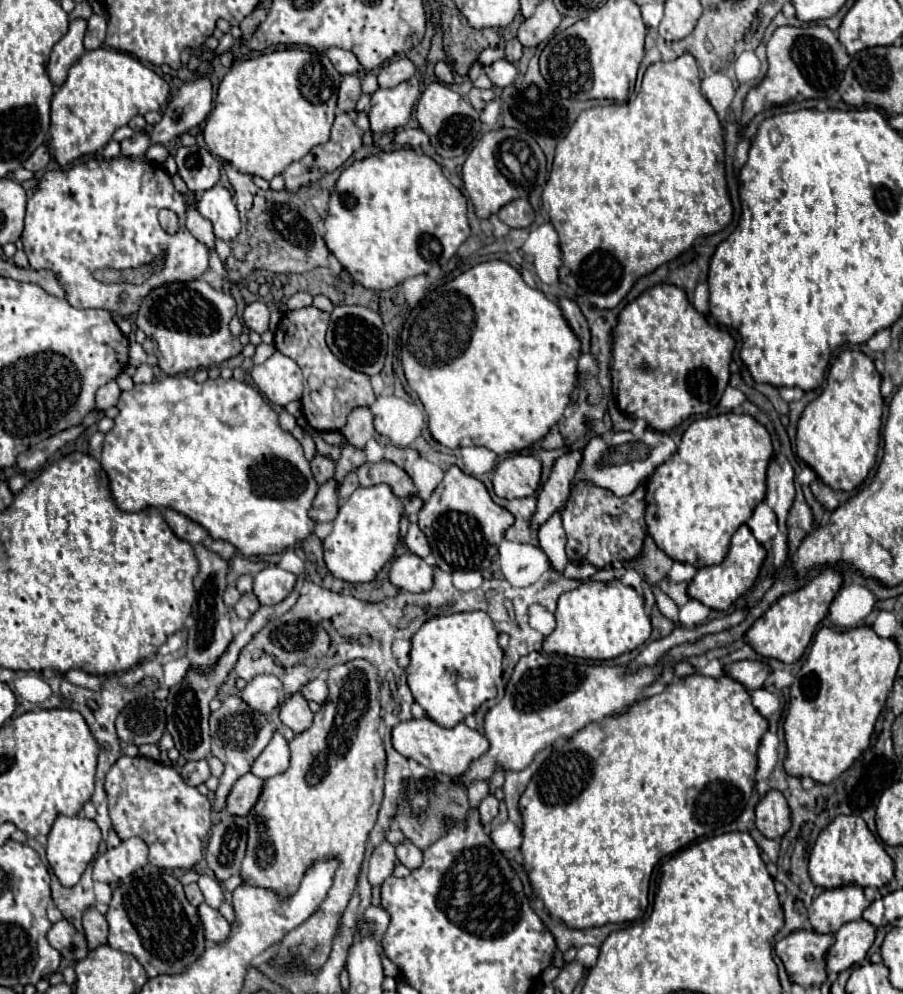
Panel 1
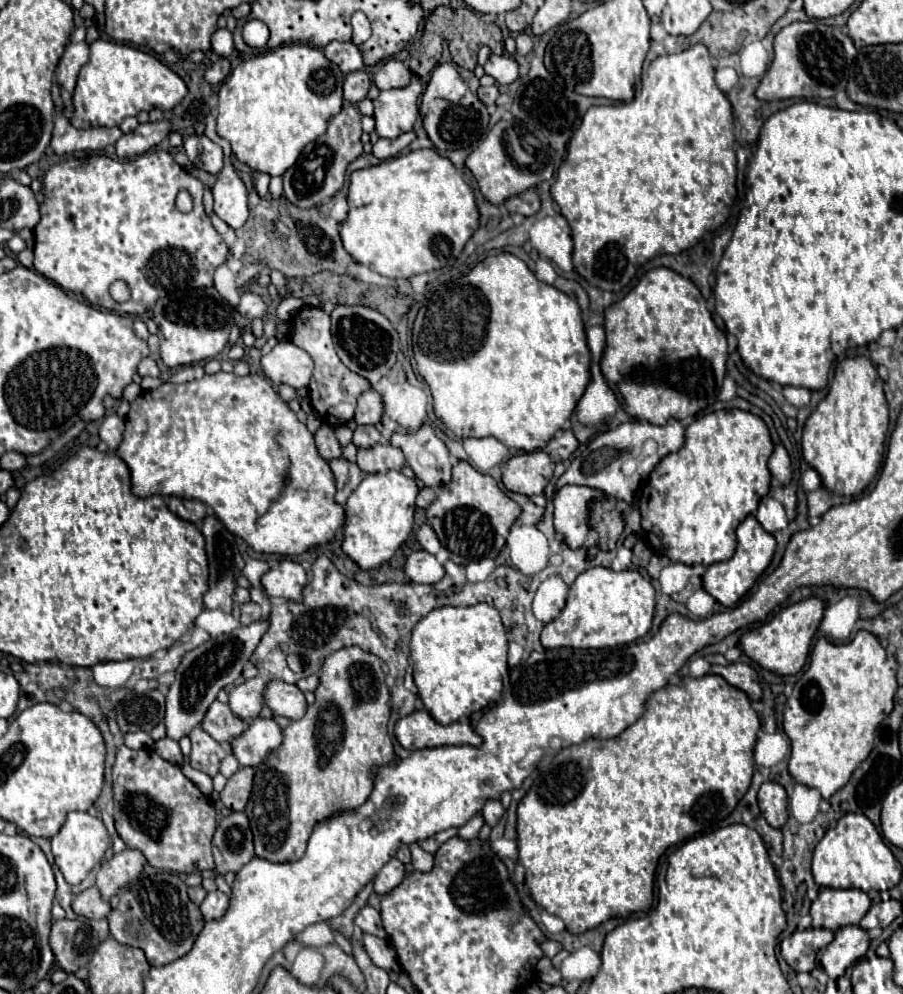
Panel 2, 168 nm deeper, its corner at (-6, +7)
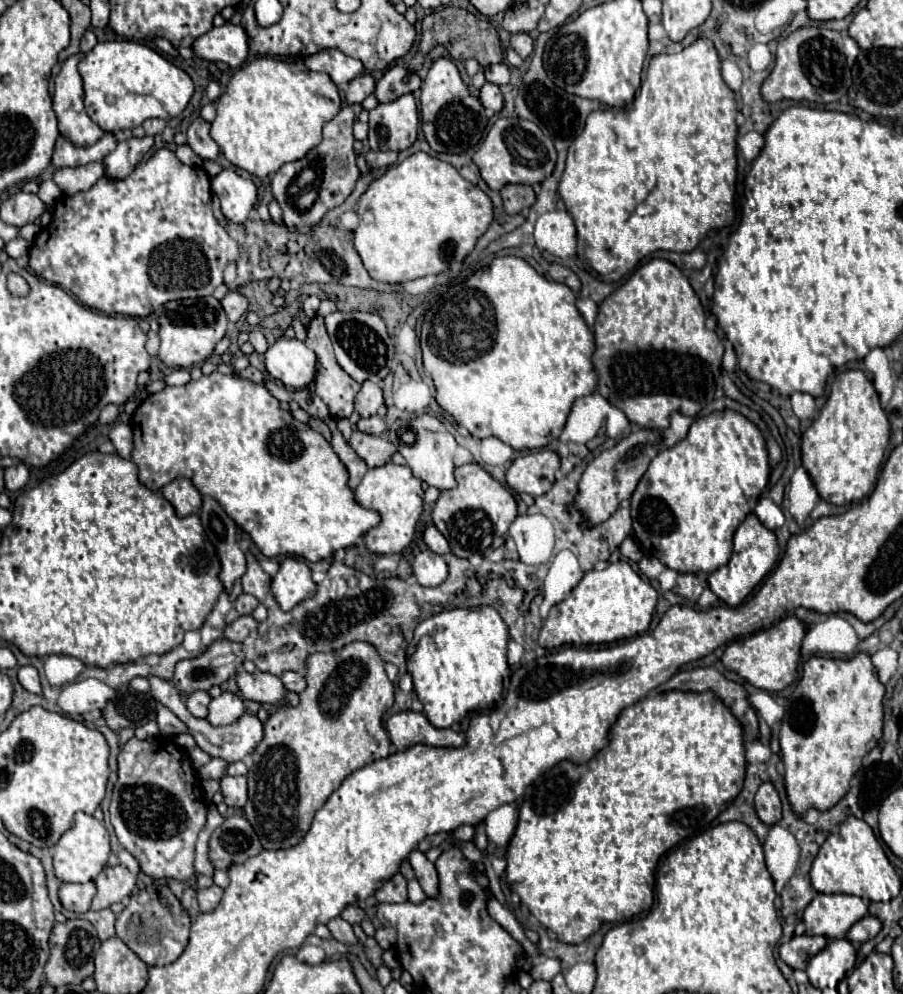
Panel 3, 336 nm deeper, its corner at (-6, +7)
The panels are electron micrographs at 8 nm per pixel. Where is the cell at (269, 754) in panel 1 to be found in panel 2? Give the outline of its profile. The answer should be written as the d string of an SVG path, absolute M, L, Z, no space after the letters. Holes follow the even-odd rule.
M255 719L241 737L233 739L231 749L241 765L257 767L279 743L283 743L281 727L273 719Z

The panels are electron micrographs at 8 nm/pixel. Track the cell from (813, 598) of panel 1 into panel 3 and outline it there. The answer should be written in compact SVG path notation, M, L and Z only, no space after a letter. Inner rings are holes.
M787 617L769 629L763 629L759 633L729 643L721 657L721 663L725 665L725 669L735 671L753 687L775 693L785 689L789 683L797 679L797 665L801 657L799 651L801 651L803 637L805 637L803 623L797 617Z

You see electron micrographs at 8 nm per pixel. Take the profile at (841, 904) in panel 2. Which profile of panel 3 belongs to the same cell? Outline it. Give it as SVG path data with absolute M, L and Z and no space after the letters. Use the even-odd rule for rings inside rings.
M815 895L803 915L807 935L843 939L853 923L867 915L867 905L855 895Z

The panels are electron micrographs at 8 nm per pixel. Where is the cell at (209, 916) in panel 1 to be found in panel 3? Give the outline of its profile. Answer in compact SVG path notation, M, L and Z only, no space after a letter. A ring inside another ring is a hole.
M211 885L207 889L199 889L197 891L197 899L199 899L199 909L205 913L205 911L213 911L219 901L223 897L223 889L217 887L217 885Z

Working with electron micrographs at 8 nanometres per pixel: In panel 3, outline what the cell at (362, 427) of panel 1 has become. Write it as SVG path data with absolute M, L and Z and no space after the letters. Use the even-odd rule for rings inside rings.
M365 381L361 385L361 391L355 395L355 411L361 417L371 417L371 415L375 415L379 411L381 405L383 405L381 387L371 383L371 381Z

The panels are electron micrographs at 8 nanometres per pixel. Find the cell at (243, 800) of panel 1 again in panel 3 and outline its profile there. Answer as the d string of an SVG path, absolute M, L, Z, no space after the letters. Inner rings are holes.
M223 777L221 793L229 807L243 807L247 803L247 779L245 777Z

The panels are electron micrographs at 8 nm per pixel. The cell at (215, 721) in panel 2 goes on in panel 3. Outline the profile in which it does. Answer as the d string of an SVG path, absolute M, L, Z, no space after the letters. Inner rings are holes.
M193 691L191 695L185 697L187 709L189 709L195 717L201 717L201 719L207 717L207 705L209 705L209 701L211 701L211 697L209 697L209 693L205 693L205 691Z

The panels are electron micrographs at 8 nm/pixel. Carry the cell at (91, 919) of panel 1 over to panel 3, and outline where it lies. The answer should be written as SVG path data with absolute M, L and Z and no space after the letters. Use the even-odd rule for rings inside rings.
M63 883L59 887L59 901L67 911L85 913L95 895L95 883Z

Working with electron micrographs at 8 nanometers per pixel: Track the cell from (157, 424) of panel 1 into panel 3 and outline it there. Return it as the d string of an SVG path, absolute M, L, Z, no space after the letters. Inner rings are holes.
M213 371L211 375L203 375L199 381L189 381L187 385L181 387L165 387L159 393L149 395L141 407L133 413L131 417L131 429L133 429L133 439L135 439L135 449L133 449L133 461L139 467L139 481L149 487L151 491L161 491L163 485L167 485L169 481L173 481L175 477L187 477L193 481L193 485L201 491L201 495L209 495L213 499L217 499L221 503L221 507L227 511L227 515L243 529L251 535L251 539L255 541L255 545L259 547L259 551L265 557L277 557L277 555L285 555L285 553L295 553L307 561L321 561L331 557L335 551L339 549L349 549L355 547L357 541L363 539L363 535L379 525L379 513L371 511L363 505L357 503L353 489L347 485L349 475L347 475L347 467L341 463L341 459L335 455L335 451L331 449L329 441L319 435L317 431L313 431L307 423L301 423L297 419L293 419L293 415L289 411L283 411L279 407L279 401L261 385L261 383L251 383L247 379L237 379L233 375L221 375L217 371Z

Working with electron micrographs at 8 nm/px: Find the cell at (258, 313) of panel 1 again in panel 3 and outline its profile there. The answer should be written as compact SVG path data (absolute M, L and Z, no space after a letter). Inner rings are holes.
M237 291L227 293L227 295L221 299L221 303L223 303L223 309L225 309L227 319L229 319L231 323L237 323L237 321L241 319L241 315L247 311L247 299L245 299L241 293L237 293Z

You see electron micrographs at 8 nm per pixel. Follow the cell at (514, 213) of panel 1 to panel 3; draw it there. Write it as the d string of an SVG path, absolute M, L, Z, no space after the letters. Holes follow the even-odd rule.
M509 183L507 187L501 189L501 197L503 197L505 211L509 215L521 213L521 209L531 207L535 203L535 191L533 191L531 185L515 185L515 183Z

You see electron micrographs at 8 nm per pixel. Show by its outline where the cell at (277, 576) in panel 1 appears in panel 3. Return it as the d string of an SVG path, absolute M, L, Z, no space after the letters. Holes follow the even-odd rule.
M287 557L281 561L279 573L273 577L271 591L281 607L281 611L291 611L303 599L315 595L317 585L311 579L311 569L305 561Z

